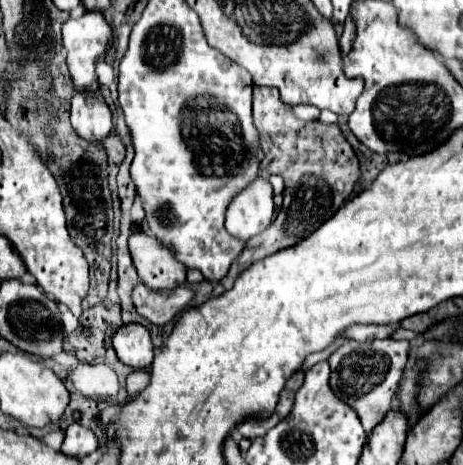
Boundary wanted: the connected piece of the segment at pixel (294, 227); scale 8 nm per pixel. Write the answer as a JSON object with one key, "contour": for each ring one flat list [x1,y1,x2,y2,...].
{"contour":[[254,87,252,107,254,125,260,131,264,149,264,161,260,163,260,169,284,179,284,203,272,225,258,237,252,237,240,257,232,263,230,273,220,281,224,289,230,289,234,279,252,263,288,249,312,235,338,211,360,177,358,157,350,143,344,139,338,125,322,125,320,121,296,119,292,115,292,107,280,101,276,87]]}

